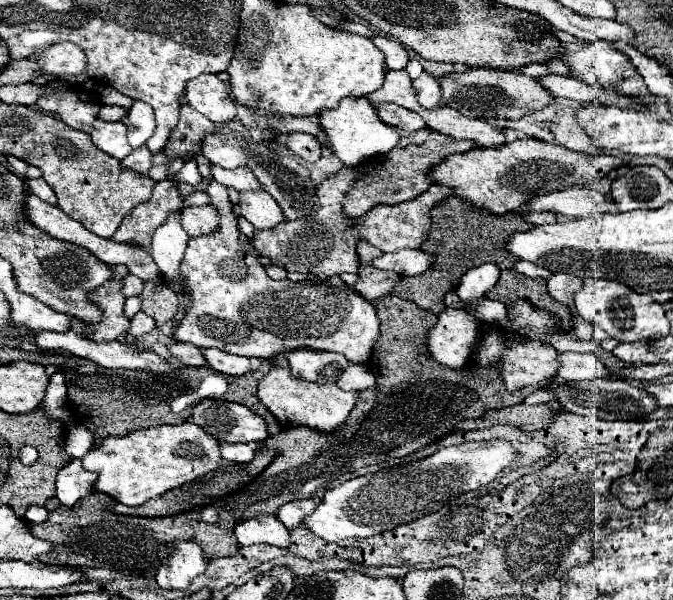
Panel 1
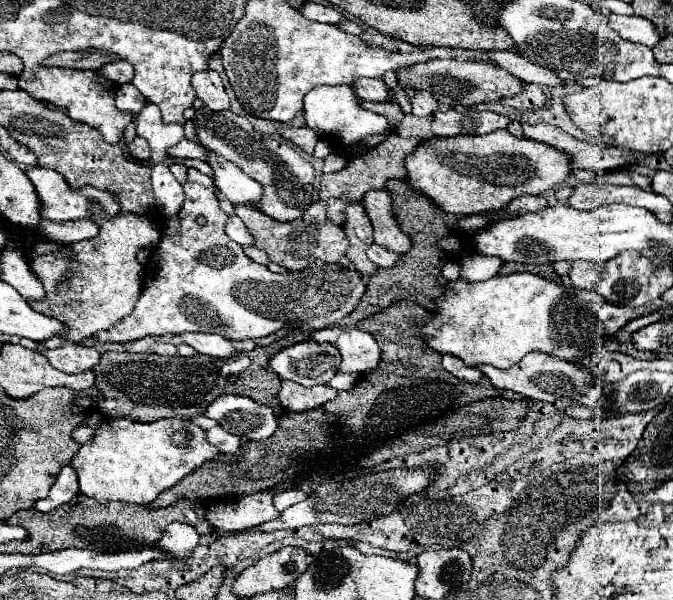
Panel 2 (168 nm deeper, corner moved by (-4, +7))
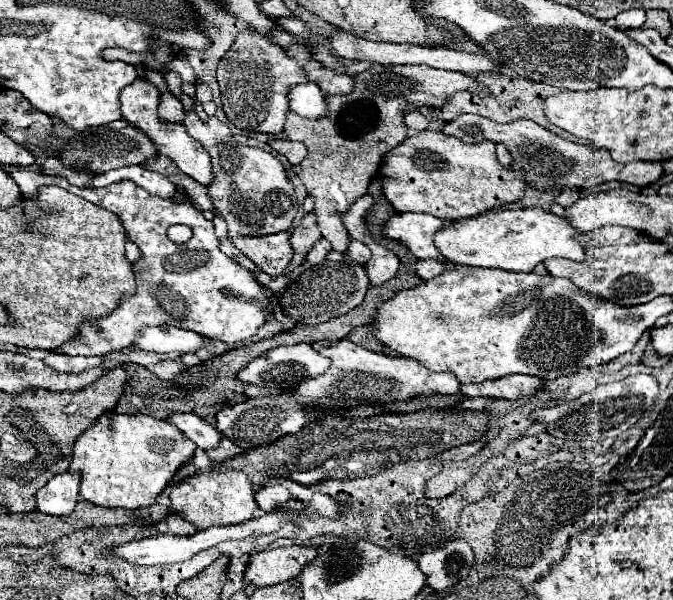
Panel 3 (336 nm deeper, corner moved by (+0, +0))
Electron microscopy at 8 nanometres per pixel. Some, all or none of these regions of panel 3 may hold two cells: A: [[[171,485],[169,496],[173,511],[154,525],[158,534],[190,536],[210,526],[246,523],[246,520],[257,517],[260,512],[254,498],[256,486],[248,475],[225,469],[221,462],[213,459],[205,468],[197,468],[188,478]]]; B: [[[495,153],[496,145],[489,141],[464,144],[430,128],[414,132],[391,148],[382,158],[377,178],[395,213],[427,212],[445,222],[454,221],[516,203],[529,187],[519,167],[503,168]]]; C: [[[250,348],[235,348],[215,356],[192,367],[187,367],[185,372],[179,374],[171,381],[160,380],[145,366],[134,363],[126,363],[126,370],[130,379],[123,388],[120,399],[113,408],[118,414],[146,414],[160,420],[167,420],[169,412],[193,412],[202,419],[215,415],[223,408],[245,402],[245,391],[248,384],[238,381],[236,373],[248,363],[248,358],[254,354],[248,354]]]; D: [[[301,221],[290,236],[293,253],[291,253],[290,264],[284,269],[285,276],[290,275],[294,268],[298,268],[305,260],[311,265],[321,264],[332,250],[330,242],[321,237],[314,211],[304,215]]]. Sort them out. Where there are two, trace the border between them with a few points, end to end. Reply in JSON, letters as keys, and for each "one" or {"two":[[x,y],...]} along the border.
{"A":{"two":[[173,511],[179,511],[197,529]]},"B":"one","C":"one","D":{"two":[[320,236],[308,249],[304,256],[305,259]]}}

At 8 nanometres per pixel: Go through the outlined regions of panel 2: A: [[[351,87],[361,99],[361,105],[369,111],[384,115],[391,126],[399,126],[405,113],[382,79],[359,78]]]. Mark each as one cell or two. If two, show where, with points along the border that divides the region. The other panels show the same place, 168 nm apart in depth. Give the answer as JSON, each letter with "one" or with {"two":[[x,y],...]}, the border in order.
{"A":{"two":[[391,94],[388,100],[380,103],[369,100],[361,101]]}}

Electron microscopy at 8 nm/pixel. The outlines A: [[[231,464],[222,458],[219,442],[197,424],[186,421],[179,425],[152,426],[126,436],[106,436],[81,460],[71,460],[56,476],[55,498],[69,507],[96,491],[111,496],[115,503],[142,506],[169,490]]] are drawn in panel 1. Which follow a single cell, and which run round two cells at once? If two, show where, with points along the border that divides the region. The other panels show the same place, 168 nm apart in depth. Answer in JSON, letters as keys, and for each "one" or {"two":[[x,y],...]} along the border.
{"A":{"two":[[81,460],[81,465],[87,470],[92,471],[96,476],[92,486],[94,491]]}}

